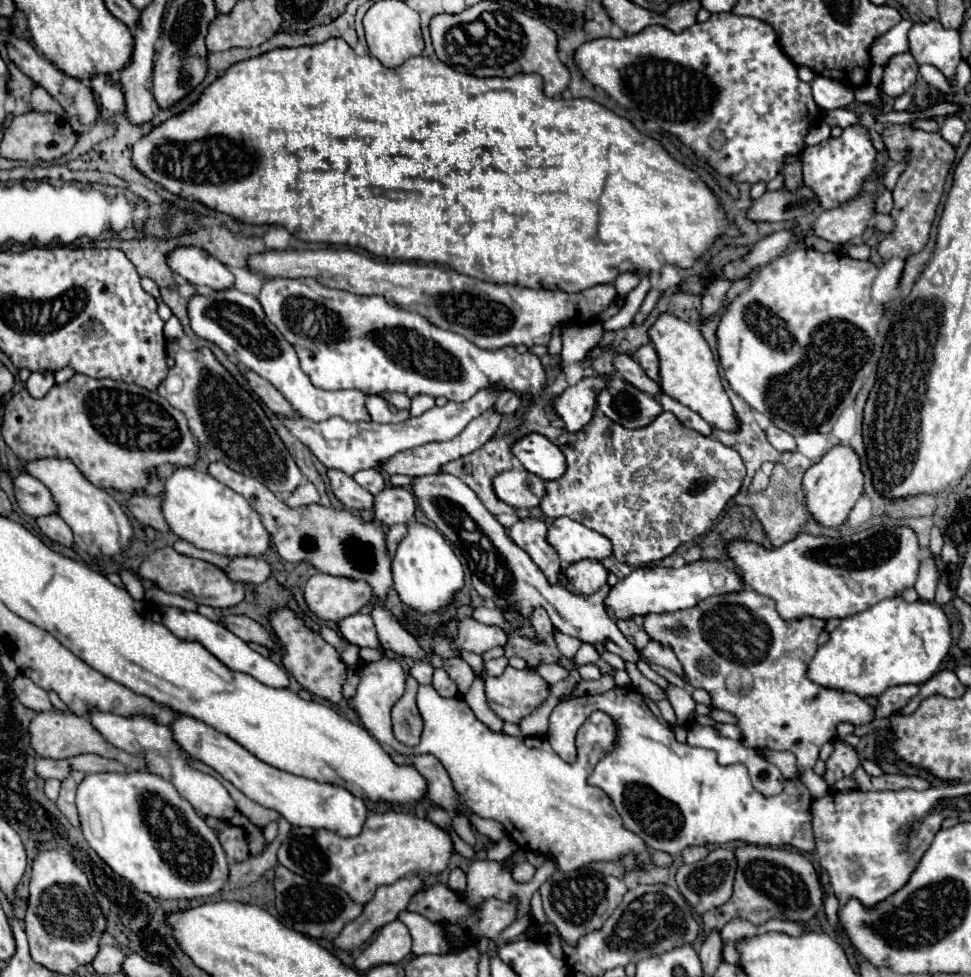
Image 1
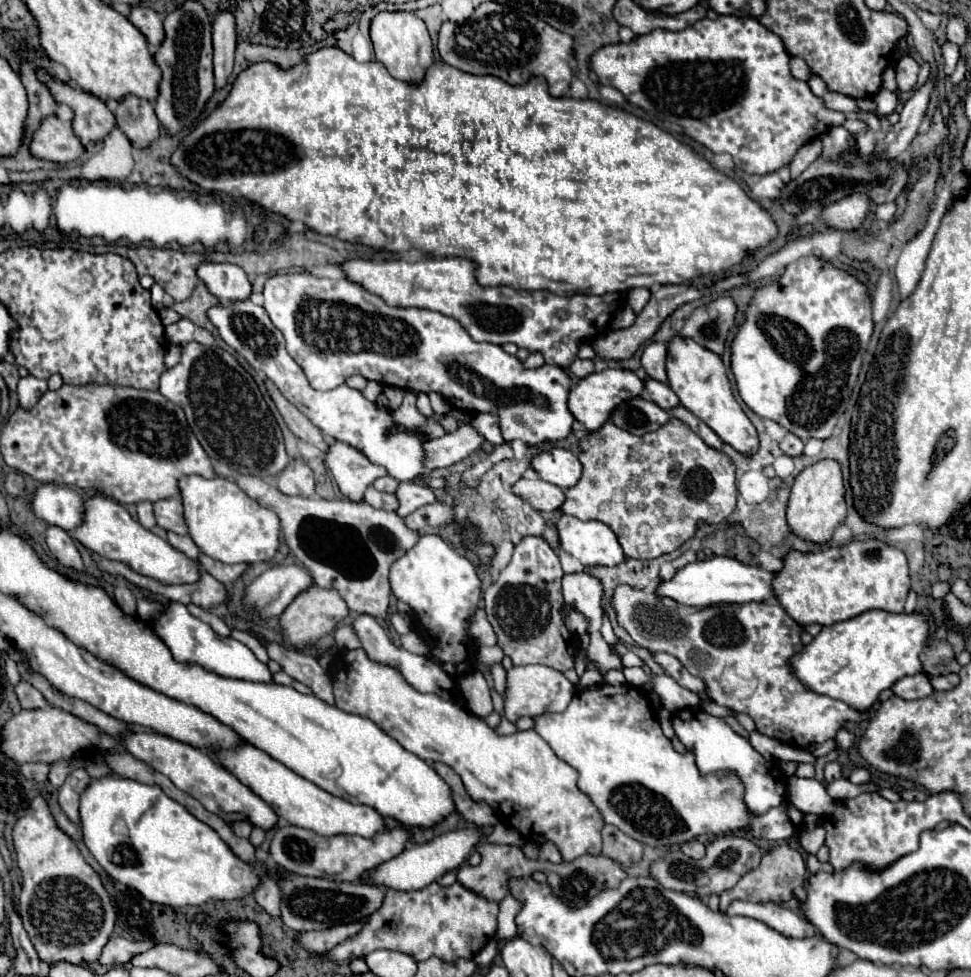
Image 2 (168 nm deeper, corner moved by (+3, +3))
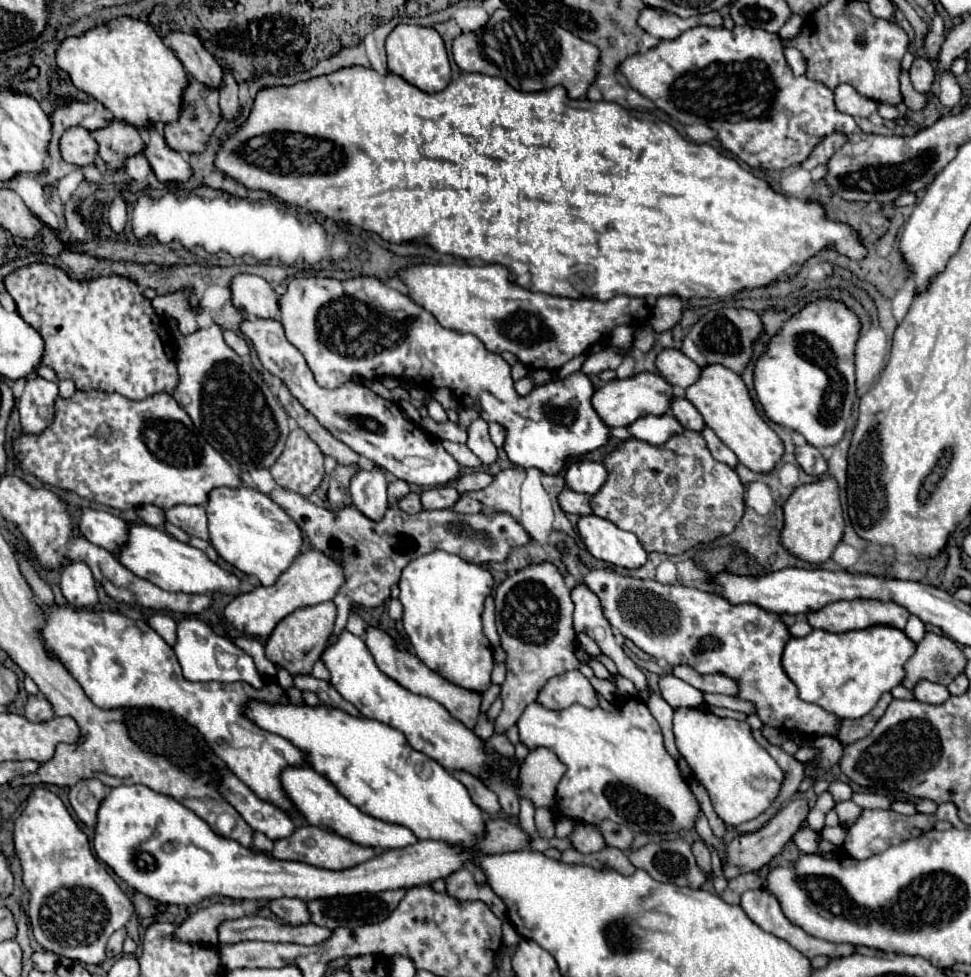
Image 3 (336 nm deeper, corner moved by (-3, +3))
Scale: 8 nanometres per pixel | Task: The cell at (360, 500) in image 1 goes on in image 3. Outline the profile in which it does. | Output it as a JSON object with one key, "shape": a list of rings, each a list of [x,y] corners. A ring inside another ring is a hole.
{"shape":[[[409,493],[409,495],[403,497],[397,505],[399,505],[403,511],[407,511],[407,513],[419,513],[419,511],[423,511],[423,505],[421,505],[421,499],[419,499],[417,493]]]}

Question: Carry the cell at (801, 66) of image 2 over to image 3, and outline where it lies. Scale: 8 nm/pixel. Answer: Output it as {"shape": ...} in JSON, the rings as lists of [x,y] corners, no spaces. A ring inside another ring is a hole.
{"shape":[[[785,47],[785,59],[787,59],[793,75],[805,75],[807,61],[803,59],[803,55],[799,55],[799,51],[795,51],[795,47]]]}

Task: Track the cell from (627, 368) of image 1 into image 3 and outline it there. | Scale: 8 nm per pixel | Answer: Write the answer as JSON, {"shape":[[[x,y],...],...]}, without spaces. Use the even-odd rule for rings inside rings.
{"shape":[[[675,397],[673,403],[671,403],[671,413],[677,417],[677,421],[679,421],[685,429],[691,429],[691,431],[701,433],[703,427],[705,427],[705,421],[703,421],[701,413],[699,413],[687,399]]]}

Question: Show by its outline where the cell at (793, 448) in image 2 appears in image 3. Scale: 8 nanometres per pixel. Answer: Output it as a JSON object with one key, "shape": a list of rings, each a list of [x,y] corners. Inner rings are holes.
{"shape":[[[803,445],[803,447],[797,447],[795,449],[795,455],[797,455],[797,463],[801,465],[801,469],[807,473],[807,475],[813,475],[813,477],[819,477],[819,475],[825,475],[827,473],[827,463],[825,459],[821,457],[821,451],[813,445]]]}

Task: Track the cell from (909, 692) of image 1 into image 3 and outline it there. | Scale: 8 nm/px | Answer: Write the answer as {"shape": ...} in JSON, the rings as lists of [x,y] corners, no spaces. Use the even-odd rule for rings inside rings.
{"shape":[[[919,681],[913,691],[915,691],[915,697],[919,701],[929,703],[929,705],[941,705],[951,697],[947,687],[937,685],[937,683],[929,683],[929,681]]]}

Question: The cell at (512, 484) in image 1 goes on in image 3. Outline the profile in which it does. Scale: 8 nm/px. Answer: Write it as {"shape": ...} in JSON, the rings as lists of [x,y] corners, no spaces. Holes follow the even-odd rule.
{"shape":[[[563,489],[559,493],[559,505],[565,513],[573,513],[573,515],[579,515],[579,517],[593,515],[591,497],[577,493],[577,491],[571,491],[571,489]]]}

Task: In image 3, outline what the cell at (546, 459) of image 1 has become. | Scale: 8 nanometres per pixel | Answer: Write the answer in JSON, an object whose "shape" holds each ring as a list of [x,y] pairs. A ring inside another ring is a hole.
{"shape":[[[577,461],[569,465],[565,479],[569,489],[585,495],[595,495],[595,491],[599,491],[599,487],[603,487],[603,483],[607,481],[607,469],[603,467],[603,463]]]}

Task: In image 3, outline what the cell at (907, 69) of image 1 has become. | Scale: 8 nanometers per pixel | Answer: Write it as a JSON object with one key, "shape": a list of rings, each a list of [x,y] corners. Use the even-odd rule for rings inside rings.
{"shape":[[[917,57],[913,61],[913,67],[909,69],[911,83],[919,93],[929,93],[931,85],[935,83],[935,69],[931,73],[931,63],[927,57]]]}

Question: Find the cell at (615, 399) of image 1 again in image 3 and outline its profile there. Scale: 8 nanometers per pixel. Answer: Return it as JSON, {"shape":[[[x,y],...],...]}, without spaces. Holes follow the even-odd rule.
{"shape":[[[645,415],[637,419],[635,423],[631,423],[627,429],[635,439],[651,443],[651,445],[663,445],[673,435],[679,435],[685,431],[673,415],[661,415],[661,417]]]}

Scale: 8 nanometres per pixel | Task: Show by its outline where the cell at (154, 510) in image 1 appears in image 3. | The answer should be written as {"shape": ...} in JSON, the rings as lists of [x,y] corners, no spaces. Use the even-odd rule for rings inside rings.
{"shape":[[[175,505],[169,511],[165,511],[165,519],[173,525],[181,527],[189,535],[195,535],[199,539],[209,539],[207,531],[207,513],[203,505]]]}

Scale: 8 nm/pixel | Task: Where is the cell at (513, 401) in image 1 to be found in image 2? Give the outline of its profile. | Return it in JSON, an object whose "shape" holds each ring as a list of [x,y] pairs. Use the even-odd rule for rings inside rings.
{"shape":[[[481,413],[481,415],[473,415],[471,419],[473,427],[493,445],[501,445],[501,427],[499,427],[499,419],[497,415],[489,415],[489,413]]]}

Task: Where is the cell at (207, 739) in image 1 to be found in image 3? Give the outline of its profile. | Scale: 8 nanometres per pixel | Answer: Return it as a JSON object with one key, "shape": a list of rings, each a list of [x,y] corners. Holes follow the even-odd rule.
{"shape":[[[287,767],[281,775],[281,783],[291,797],[291,801],[297,805],[297,809],[303,813],[305,821],[315,827],[323,827],[323,831],[331,831],[335,835],[341,835],[357,845],[373,847],[373,849],[403,849],[411,843],[417,843],[419,839],[413,835],[411,829],[401,825],[383,823],[363,811],[359,811],[355,805],[351,805],[339,789],[323,775],[319,775],[313,767]]]}

